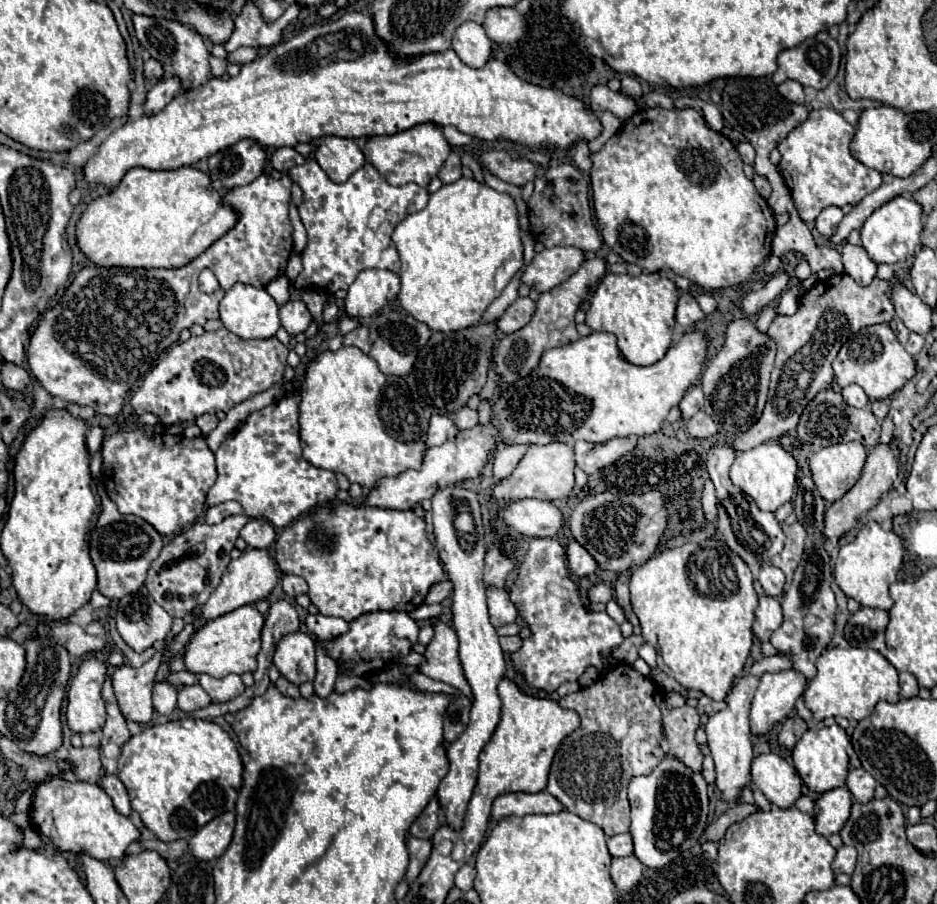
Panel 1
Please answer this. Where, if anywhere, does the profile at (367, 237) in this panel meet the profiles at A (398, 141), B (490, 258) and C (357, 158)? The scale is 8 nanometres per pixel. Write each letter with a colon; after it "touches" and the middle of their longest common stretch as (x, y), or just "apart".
A: touches (388, 181)
B: touches (395, 227)
C: touches (329, 177)

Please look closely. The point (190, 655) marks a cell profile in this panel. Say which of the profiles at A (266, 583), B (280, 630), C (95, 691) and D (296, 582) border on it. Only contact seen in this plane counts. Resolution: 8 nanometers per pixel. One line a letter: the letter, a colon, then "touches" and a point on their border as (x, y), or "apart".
A: touches (223, 615)
B: touches (260, 644)
C: apart
D: apart

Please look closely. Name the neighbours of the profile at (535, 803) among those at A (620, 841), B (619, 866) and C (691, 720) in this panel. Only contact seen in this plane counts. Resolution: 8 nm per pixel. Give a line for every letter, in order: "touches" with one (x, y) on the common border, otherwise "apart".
A: apart
B: apart
C: touches (555, 797)

